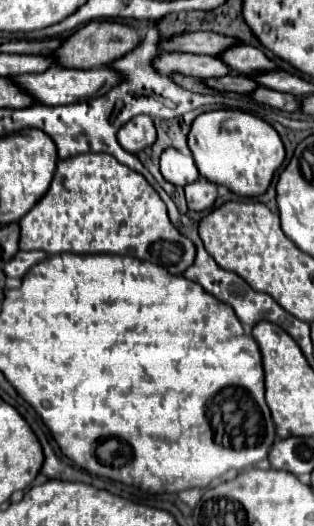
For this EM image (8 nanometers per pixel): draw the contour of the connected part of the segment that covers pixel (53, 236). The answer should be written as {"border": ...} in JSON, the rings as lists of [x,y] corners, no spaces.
{"border":[[[88,153],[88,155],[76,155],[58,161],[48,193],[20,219],[20,249],[26,251],[40,249],[50,255],[66,253],[66,251],[134,255],[142,261],[162,265],[174,275],[182,275],[184,269],[194,263],[194,255],[196,255],[194,243],[184,235],[180,235],[178,229],[170,223],[166,205],[152,189],[152,185],[140,173],[126,169],[126,165],[118,163],[108,153]]]}

